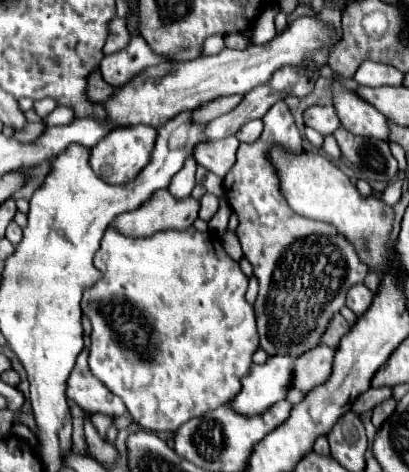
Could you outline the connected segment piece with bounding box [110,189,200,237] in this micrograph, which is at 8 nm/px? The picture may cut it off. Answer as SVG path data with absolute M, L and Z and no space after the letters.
M168 189L156 191L138 209L120 213L110 229L128 237L150 237L166 229L188 229L198 217L200 203L192 197L174 199Z

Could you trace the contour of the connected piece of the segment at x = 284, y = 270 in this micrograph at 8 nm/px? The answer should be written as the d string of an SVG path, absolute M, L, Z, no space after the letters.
M278 101L262 117L262 121L264 121L264 131L262 131L260 139L252 145L238 147L236 163L228 171L228 175L224 177L224 195L226 195L232 211L240 219L236 235L240 239L242 253L252 263L254 275L260 281L260 293L254 301L256 323L258 323L258 333L260 333L260 347L270 355L280 355L280 353L294 353L296 355L296 353L308 351L320 343L322 333L328 329L332 317L346 305L346 295L348 295L350 287L362 283L368 269L366 269L366 265L362 265L362 261L358 261L354 247L342 235L338 235L338 231L332 225L296 215L294 211L290 211L286 199L282 197L282 193L278 189L278 179L276 179L276 173L274 173L270 161L266 159L266 151L274 143L284 145L290 151L302 149L300 131L296 129L292 113L288 111L286 103Z

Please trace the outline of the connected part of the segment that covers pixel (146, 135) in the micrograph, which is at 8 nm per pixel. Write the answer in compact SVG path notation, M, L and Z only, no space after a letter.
M148 125L114 129L102 141L98 141L98 145L90 149L90 167L102 181L110 185L126 185L134 181L140 175L140 171L150 163L154 143L156 143L156 131L150 129Z

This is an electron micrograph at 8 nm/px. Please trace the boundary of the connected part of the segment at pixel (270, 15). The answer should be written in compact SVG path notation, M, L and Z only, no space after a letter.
M278 1L272 2L256 20L252 29L252 39L255 44L264 44L276 36L275 17L280 12Z

